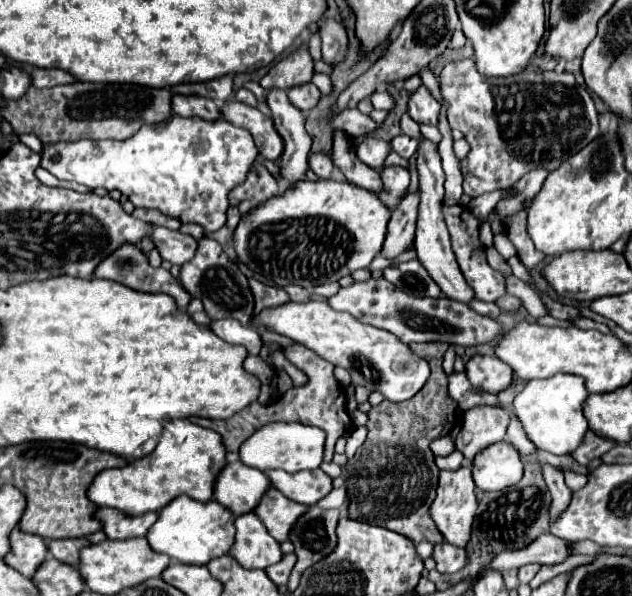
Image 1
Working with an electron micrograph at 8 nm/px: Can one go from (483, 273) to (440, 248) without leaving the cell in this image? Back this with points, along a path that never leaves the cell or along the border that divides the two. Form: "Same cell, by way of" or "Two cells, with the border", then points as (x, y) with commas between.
Two cells, with the border (445, 205), (443, 214), (450, 234), (451, 246), (456, 261), (460, 266), (460, 271), (466, 280), (467, 286), (470, 286), (474, 292), (475, 298)

